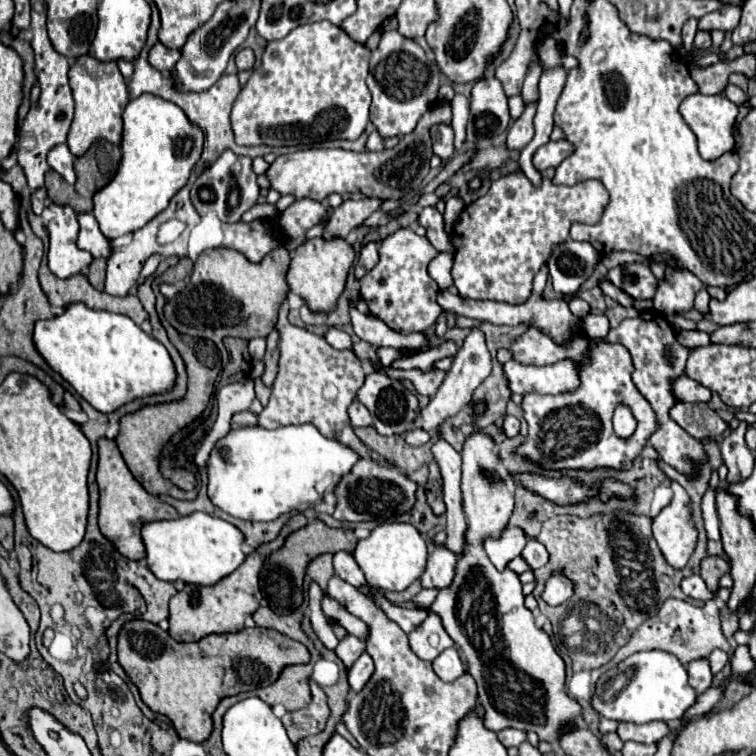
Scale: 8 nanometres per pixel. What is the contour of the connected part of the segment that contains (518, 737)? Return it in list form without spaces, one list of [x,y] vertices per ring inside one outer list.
[[[505,728],[505,730],[501,730],[497,736],[499,736],[499,742],[501,742],[505,748],[509,748],[509,746],[519,746],[519,744],[525,740],[525,732],[521,732],[521,730],[517,730],[517,728]]]

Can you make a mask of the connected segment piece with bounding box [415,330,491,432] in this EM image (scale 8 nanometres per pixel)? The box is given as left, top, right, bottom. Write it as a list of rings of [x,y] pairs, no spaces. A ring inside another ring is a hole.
[[[471,330],[471,334],[467,336],[467,340],[463,342],[463,346],[459,348],[459,352],[453,358],[453,366],[447,372],[441,388],[437,390],[437,394],[429,400],[429,404],[419,412],[419,416],[415,418],[415,428],[423,428],[425,432],[433,432],[437,430],[447,418],[455,416],[457,412],[461,412],[463,408],[469,406],[473,390],[491,374],[491,356],[489,350],[485,346],[485,336],[479,330]]]

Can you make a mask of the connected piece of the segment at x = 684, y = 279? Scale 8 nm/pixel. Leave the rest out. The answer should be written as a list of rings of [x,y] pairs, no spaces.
[[[677,264],[669,268],[665,272],[665,278],[657,284],[657,292],[653,296],[655,310],[663,314],[687,312],[693,308],[695,292],[701,288],[705,288],[701,280]]]

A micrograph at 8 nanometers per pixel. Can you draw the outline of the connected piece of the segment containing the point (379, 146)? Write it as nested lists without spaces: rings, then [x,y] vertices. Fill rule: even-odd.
[[[373,130],[373,132],[369,134],[369,138],[367,138],[367,150],[375,150],[375,152],[379,152],[379,150],[389,150],[389,148],[393,148],[399,140],[401,140],[399,136],[395,136],[395,138],[381,138],[379,132]]]

